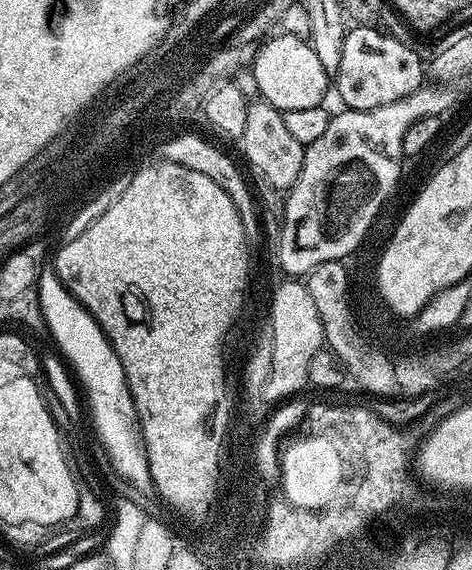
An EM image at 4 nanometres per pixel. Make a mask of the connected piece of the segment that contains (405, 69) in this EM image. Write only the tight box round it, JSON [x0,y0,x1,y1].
[335,24,423,110]

